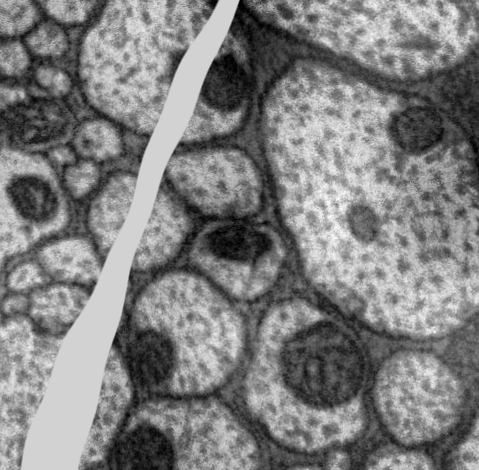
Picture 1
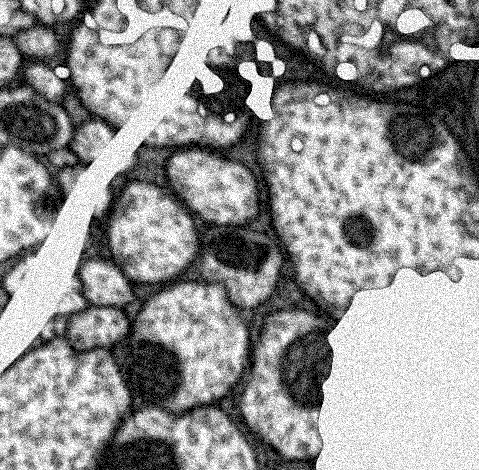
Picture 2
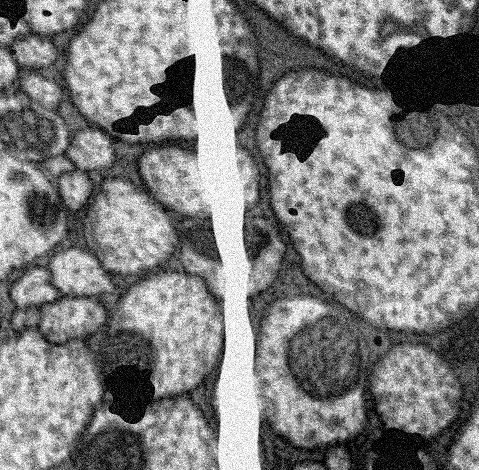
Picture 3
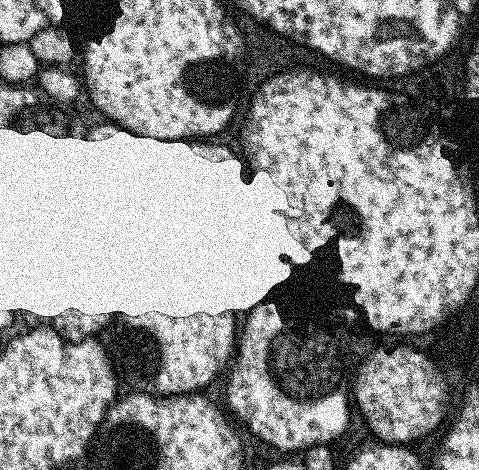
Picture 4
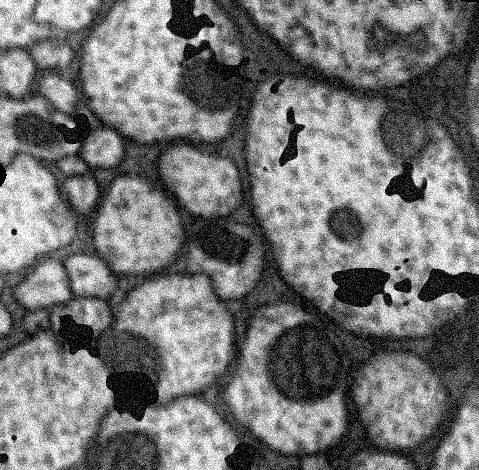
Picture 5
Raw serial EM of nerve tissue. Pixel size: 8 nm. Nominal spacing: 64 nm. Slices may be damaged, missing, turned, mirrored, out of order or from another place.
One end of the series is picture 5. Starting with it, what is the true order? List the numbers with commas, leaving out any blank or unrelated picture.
5, 2, 3, 4, 1

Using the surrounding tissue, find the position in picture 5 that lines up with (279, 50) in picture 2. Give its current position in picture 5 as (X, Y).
(267, 42)

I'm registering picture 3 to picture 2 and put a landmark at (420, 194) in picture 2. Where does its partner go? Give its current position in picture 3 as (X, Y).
(428, 187)

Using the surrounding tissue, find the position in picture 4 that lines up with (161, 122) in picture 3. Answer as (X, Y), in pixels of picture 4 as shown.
(178, 119)

